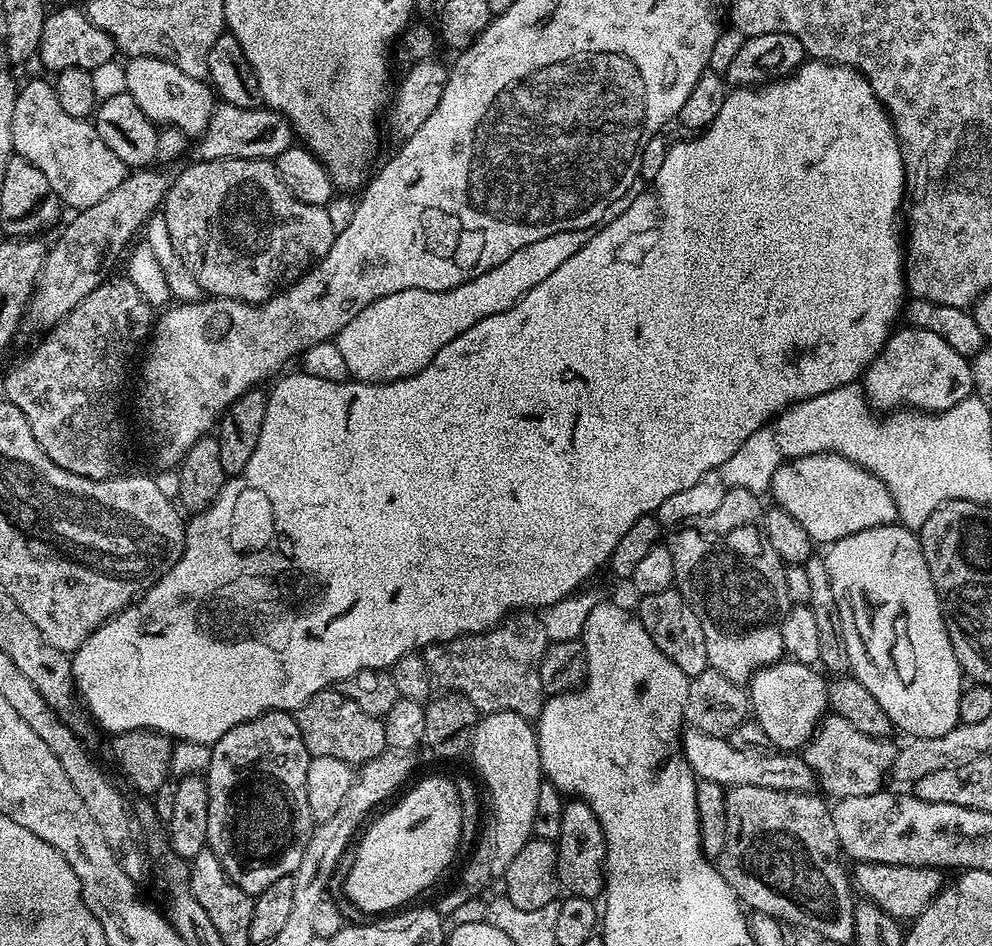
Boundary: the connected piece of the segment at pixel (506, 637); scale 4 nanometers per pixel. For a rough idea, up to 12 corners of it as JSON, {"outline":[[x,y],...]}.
{"outline":[[516,610],[422,655],[477,713],[536,718],[550,641]]}

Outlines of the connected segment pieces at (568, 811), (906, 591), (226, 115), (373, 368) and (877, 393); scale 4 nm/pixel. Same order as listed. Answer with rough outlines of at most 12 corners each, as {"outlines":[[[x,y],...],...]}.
{"outlines":[[[585,800],[563,805],[554,841],[567,895],[604,891],[606,842]],[[903,524],[827,549],[850,672],[909,737],[960,723],[960,663]],[[223,102],[196,160],[272,160],[291,123],[267,106]],[[538,238],[445,292],[370,302],[334,338],[349,377],[418,374],[586,246]],[[893,331],[862,377],[876,410],[945,412],[973,395],[969,357]]]}

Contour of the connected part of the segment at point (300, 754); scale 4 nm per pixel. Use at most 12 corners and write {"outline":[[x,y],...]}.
{"outline":[[296,717],[211,745],[207,851],[243,892],[314,827]]}

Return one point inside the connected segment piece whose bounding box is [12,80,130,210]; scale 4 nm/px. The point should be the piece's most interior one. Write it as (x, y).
(81, 169)

